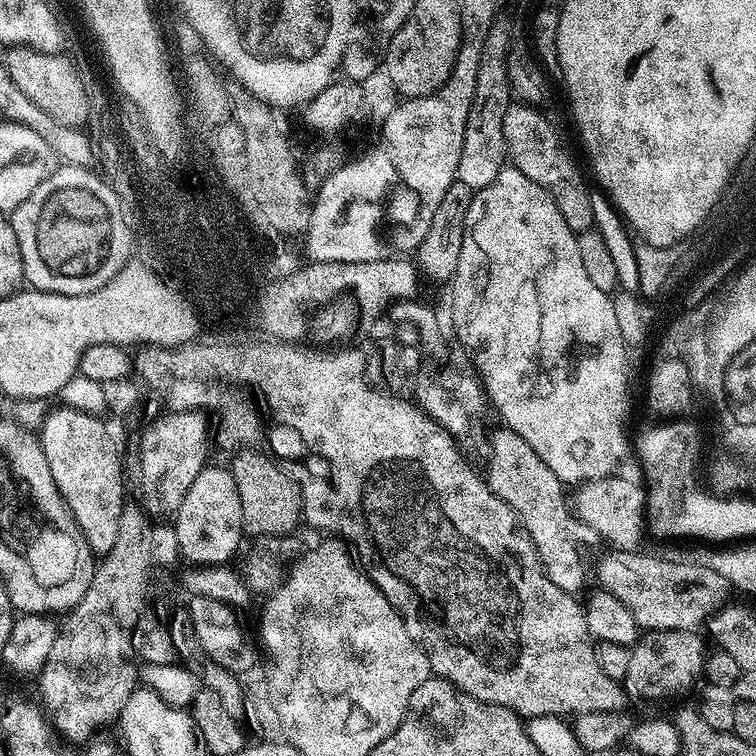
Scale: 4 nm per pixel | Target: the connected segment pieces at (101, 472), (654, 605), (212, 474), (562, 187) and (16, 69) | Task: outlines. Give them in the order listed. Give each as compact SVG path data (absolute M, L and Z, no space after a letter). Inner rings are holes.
M62 406L60 408L61 409L58 412L52 413L45 420L44 429L42 429L41 432L38 432L38 439L42 447L44 447L46 462L50 462L50 474L54 474L54 482L58 486L58 490L62 494L66 506L72 511L72 517L78 522L78 526L82 530L82 534L86 538L90 550L97 557L103 558L114 546L114 538L118 538L118 518L122 518L124 505L126 503L126 497L124 497L124 468L120 465L120 452L116 449L115 438L108 433L108 428L100 421L101 417L99 415L90 412L80 412L77 408L69 408L67 406Z
M611 549L596 566L597 585L616 596L643 631L686 629L695 631L727 607L733 587L722 574L700 562L676 562L656 558L643 551Z
M206 466L186 491L179 509L174 513L174 525L177 530L177 546L179 555L192 566L224 566L236 551L239 553L240 539L245 539L246 533L242 522L242 502L238 502L238 486L234 486L234 478L227 467L212 468Z
M517 103L506 110L502 134L508 147L507 159L511 167L526 174L530 182L538 182L538 186L542 186L542 190L554 198L562 218L566 218L566 226L570 226L572 232L579 234L589 231L593 227L590 186L584 181L579 166L572 161L571 154L564 149L555 126L539 110L539 107L525 103Z
M16 46L9 49L4 65L11 80L24 96L43 109L54 121L79 129L88 123L88 102L76 69L71 59L61 53L42 53L33 48Z

